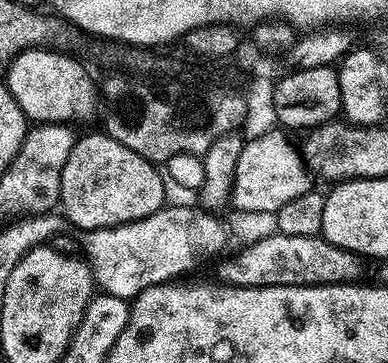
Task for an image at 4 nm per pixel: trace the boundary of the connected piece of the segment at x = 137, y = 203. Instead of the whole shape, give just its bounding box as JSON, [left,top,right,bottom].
[59,131,165,230]

